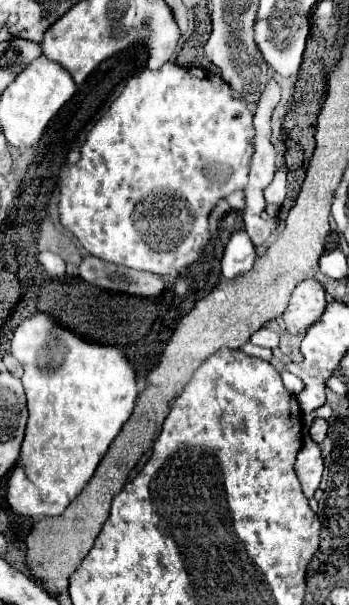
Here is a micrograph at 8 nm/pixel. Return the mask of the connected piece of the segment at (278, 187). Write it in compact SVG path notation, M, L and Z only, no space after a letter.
M277 170L275 172L275 178L267 186L265 194L267 194L265 196L267 202L283 202L285 200L285 196L287 196L287 178L285 178L285 172L283 170Z

